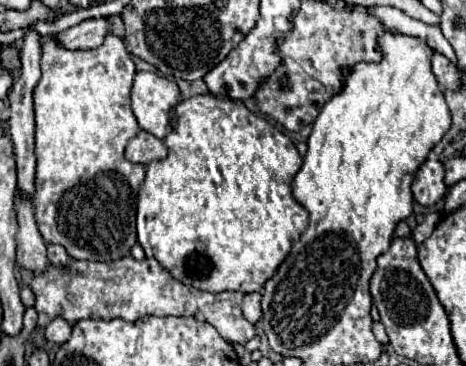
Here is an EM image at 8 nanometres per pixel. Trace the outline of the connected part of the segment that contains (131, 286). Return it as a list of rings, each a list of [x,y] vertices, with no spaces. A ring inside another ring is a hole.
[[[127,256],[109,264],[71,260],[67,266],[67,270],[63,270],[61,266],[49,266],[49,270],[43,274],[21,270],[23,282],[37,296],[35,310],[39,314],[37,326],[41,328],[45,328],[53,318],[63,318],[71,326],[75,326],[83,318],[121,318],[127,322],[135,322],[143,316],[193,316],[197,320],[213,324],[217,332],[231,344],[245,344],[255,336],[255,326],[241,314],[243,292],[225,290],[219,294],[211,294],[185,286],[171,278],[171,274],[155,258],[145,258],[139,262]]]

